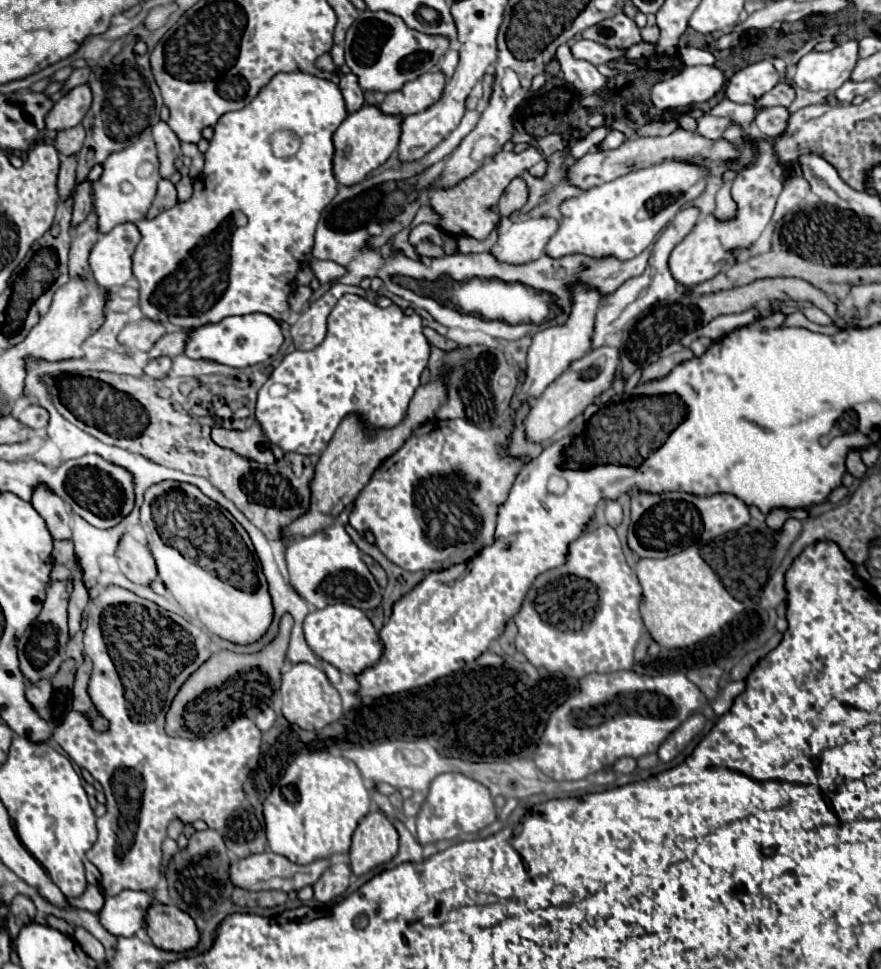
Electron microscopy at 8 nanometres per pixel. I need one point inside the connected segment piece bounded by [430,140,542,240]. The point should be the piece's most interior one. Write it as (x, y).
(463, 209)

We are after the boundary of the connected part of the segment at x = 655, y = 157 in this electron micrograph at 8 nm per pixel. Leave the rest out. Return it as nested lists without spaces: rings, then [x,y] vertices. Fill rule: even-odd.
[[[676,130],[670,136],[664,138],[634,138],[634,140],[626,140],[620,148],[616,150],[602,150],[602,152],[588,152],[584,158],[580,158],[572,168],[570,168],[570,182],[580,186],[580,188],[594,188],[600,186],[604,182],[616,180],[632,170],[640,170],[652,164],[658,164],[660,160],[666,158],[678,158],[678,160],[700,160],[700,164],[704,164],[706,168],[712,168],[712,176],[720,178],[722,172],[726,168],[736,168],[742,170],[744,166],[748,166],[754,160],[754,152],[752,146],[746,142],[744,152],[734,150],[734,146],[730,146],[726,140],[704,140],[702,136],[696,136],[688,130]]]

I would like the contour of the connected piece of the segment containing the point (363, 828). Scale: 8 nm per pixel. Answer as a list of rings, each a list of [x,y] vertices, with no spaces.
[[[372,812],[358,824],[352,836],[350,848],[350,868],[354,876],[362,876],[372,868],[390,862],[398,852],[398,832],[392,822],[380,814]]]

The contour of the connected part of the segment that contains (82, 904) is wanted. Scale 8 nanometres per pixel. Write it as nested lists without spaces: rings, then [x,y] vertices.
[[[88,886],[82,898],[72,898],[70,902],[72,902],[72,906],[88,910],[92,914],[100,914],[104,908],[104,896],[96,886]]]

